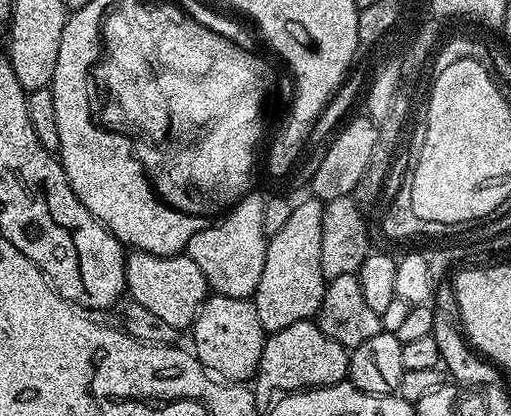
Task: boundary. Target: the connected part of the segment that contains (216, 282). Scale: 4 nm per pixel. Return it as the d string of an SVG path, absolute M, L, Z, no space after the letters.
M256 189L249 190L242 196L227 213L221 214L215 220L216 224L206 225L194 237L190 237L186 254L202 269L202 277L206 277L209 288L217 295L226 297L238 297L239 299L252 299L258 289L258 281L262 277L262 265L266 265L266 249L268 248L269 236L262 229L262 209L264 208L265 196L259 195Z

